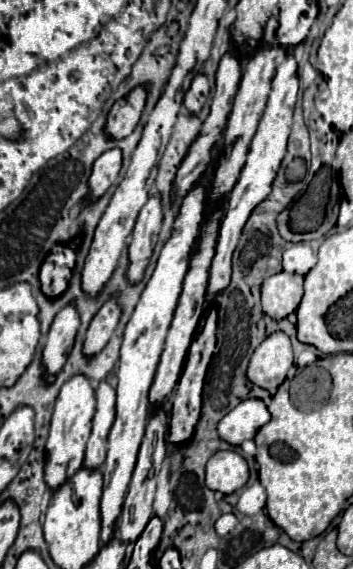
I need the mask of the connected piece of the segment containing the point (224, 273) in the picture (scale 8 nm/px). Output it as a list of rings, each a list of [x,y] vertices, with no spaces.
[[[279,68],[279,74],[273,82],[273,90],[269,94],[267,108],[265,108],[261,122],[259,122],[259,128],[251,140],[247,162],[241,170],[241,176],[239,176],[235,188],[229,194],[229,206],[225,206],[225,222],[221,222],[221,238],[217,238],[217,254],[215,254],[213,266],[211,266],[209,298],[207,300],[213,300],[219,292],[223,292],[225,286],[229,286],[231,256],[233,256],[233,250],[239,242],[241,230],[243,230],[245,222],[249,220],[251,212],[255,210],[255,206],[261,204],[271,194],[271,184],[273,184],[275,174],[279,170],[279,164],[285,156],[287,136],[289,136],[289,128],[291,128],[291,116],[293,116],[293,108],[297,102],[297,90],[299,90],[299,80],[297,80],[295,68]]]

